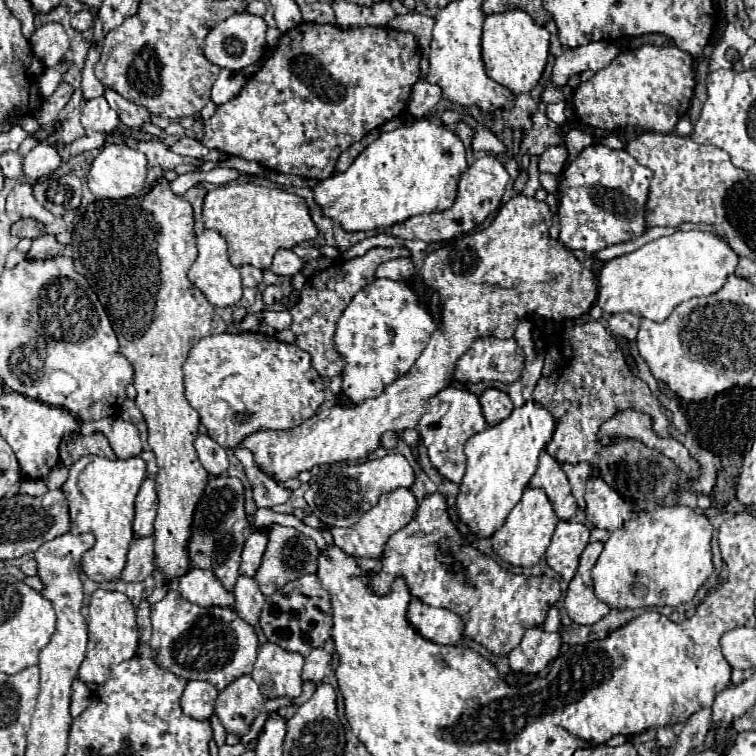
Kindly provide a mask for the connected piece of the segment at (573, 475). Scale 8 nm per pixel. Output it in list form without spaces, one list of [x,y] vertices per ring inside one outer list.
[[[586,462],[582,464],[562,464],[564,472],[568,474],[570,486],[572,486],[572,494],[576,496],[576,502],[580,506],[580,510],[586,510],[586,502],[584,502],[584,492],[586,492],[586,482],[596,474],[594,468]]]

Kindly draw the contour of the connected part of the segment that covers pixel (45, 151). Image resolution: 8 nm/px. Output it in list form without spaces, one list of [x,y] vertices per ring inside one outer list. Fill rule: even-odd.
[[[36,144],[24,158],[24,174],[32,180],[38,180],[42,176],[48,176],[50,172],[54,172],[58,166],[62,164],[60,154],[50,146],[50,144]]]

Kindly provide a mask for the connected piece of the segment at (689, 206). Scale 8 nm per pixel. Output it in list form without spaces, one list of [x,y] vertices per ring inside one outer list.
[[[644,132],[628,142],[628,154],[634,156],[638,164],[654,172],[646,202],[646,228],[678,228],[684,222],[718,226],[726,220],[724,198],[728,188],[740,180],[746,180],[746,172],[736,168],[724,150],[696,144],[690,136]]]

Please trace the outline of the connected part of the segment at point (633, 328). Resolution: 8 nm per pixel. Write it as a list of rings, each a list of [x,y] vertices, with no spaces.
[[[612,314],[610,320],[608,320],[608,330],[614,334],[614,336],[624,336],[628,340],[634,340],[636,334],[638,334],[638,328],[640,328],[640,318],[634,316],[634,314]]]

